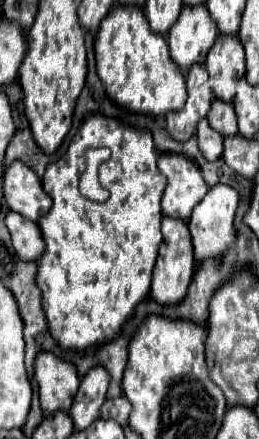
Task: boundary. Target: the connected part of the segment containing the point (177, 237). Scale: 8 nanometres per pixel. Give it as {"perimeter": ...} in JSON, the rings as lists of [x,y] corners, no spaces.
{"perimeter":[[[162,217],[162,245],[160,253],[154,265],[154,277],[152,277],[152,297],[162,305],[176,305],[186,297],[186,289],[190,285],[190,279],[194,275],[194,253],[192,253],[192,241],[186,221],[174,219],[174,217]]]}

